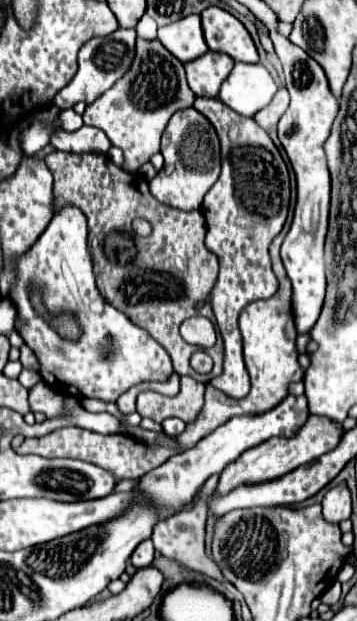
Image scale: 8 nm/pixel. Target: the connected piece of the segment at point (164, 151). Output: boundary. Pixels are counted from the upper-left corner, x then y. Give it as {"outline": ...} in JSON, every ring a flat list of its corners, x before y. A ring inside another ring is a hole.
{"outline":[[193,107,177,111,163,131,161,155,165,157,165,165,149,181,153,197,175,209,199,209,207,191,215,185,221,169,219,139,213,125]]}

